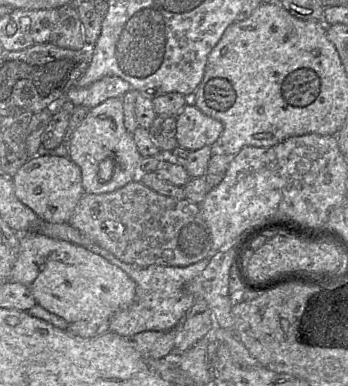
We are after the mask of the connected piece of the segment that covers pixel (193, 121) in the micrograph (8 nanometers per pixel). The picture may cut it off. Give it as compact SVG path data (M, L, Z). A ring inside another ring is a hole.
M190 101L176 116L176 140L183 149L214 147L222 132L223 124L219 120L205 115Z

